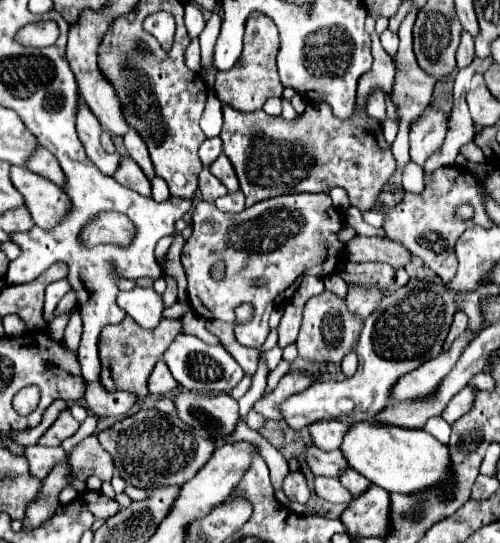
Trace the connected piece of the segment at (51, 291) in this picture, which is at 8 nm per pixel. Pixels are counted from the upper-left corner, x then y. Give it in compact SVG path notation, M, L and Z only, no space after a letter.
M61 279L61 281L55 281L47 287L45 291L45 309L43 309L43 319L45 323L49 325L53 319L55 319L55 307L57 303L61 301L61 297L71 289L69 281L67 279Z

